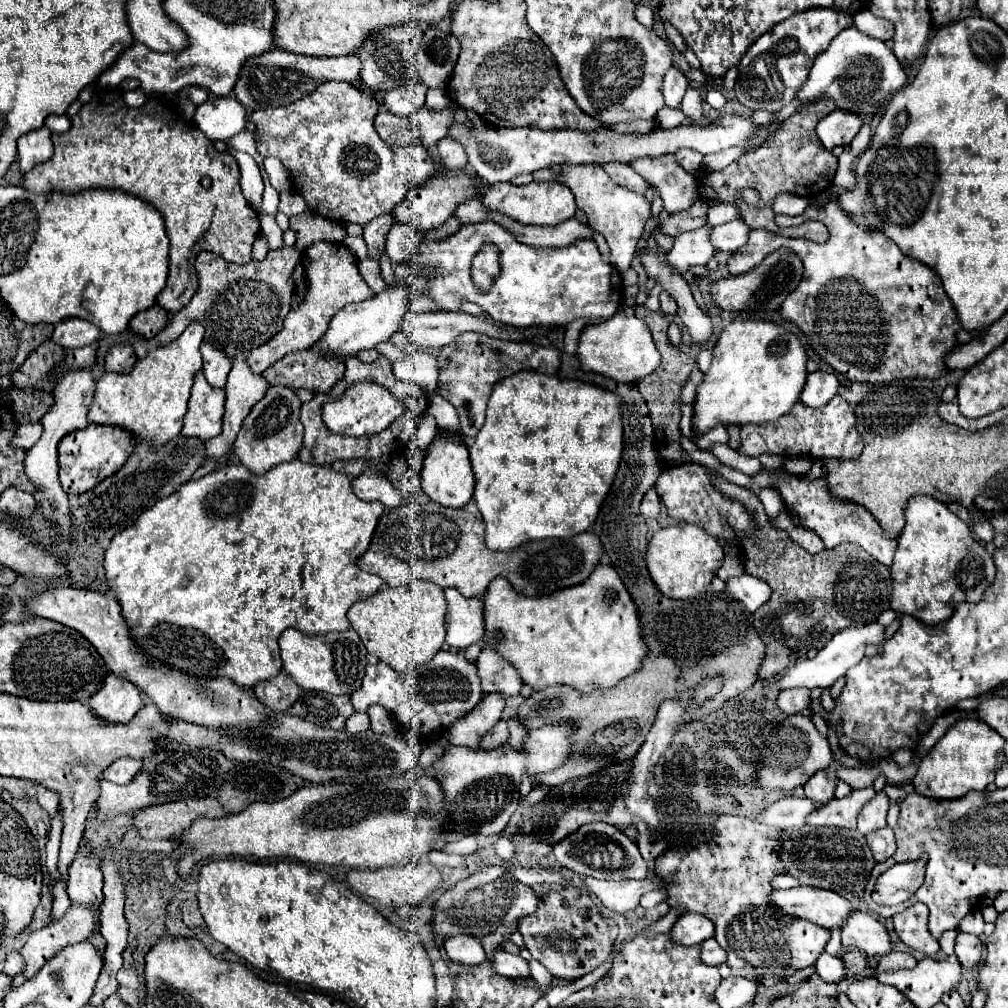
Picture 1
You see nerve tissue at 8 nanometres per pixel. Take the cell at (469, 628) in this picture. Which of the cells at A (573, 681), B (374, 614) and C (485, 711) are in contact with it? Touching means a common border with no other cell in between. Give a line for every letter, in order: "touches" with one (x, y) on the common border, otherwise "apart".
A: touches (483, 620)
B: touches (445, 614)
C: apart

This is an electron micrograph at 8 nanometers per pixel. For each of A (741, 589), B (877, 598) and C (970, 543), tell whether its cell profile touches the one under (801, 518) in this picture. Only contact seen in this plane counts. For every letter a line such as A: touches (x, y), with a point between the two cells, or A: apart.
A: apart
B: touches (861, 548)
C: touches (894, 552)

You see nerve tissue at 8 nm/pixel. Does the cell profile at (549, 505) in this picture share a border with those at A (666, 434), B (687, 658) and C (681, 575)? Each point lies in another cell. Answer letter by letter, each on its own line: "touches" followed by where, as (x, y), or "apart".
A: apart
B: touches (622, 433)
C: apart

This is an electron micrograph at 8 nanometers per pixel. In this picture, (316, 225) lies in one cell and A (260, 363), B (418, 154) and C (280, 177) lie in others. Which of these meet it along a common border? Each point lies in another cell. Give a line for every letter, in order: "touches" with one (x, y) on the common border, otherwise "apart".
A: touches (321, 240)
B: touches (326, 217)
C: apart

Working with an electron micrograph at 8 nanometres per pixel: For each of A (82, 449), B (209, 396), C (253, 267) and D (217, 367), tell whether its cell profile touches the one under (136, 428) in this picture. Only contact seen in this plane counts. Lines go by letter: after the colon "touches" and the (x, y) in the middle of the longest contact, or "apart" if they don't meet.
A: touches (116, 426)
B: touches (188, 400)
C: touches (183, 332)
D: touches (201, 355)

